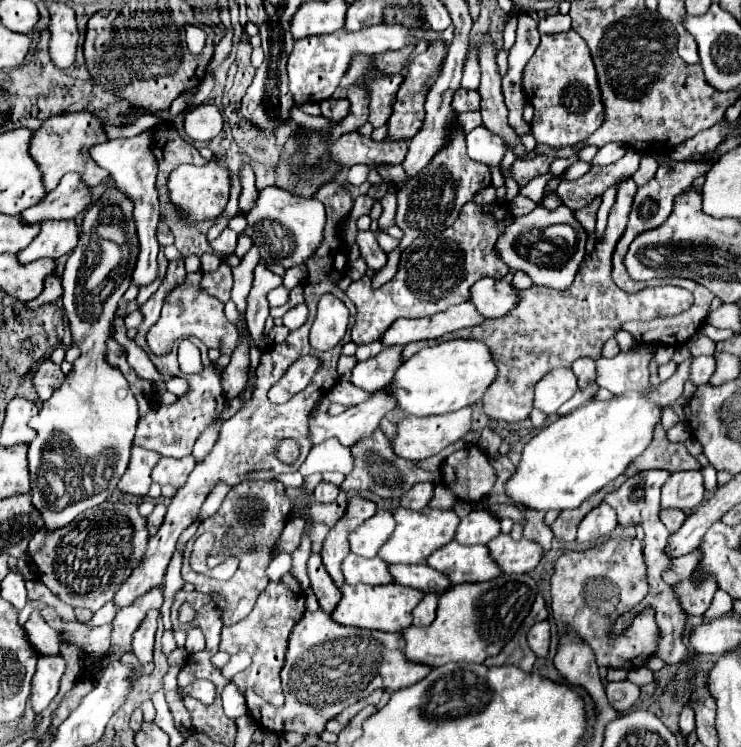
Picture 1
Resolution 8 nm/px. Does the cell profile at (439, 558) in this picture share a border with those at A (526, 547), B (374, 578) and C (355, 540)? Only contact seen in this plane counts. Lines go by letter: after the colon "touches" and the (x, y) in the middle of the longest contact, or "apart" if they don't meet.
A: touches (493, 561)
B: apart
C: apart

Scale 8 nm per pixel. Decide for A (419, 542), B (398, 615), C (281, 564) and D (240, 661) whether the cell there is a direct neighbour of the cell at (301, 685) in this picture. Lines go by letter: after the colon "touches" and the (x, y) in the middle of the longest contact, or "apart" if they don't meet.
A: apart
B: touches (360, 627)
C: apart
D: apart

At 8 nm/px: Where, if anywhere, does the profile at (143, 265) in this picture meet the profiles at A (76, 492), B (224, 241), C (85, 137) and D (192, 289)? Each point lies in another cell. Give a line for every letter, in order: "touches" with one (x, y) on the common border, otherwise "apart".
A: touches (137, 241)
B: apart
C: touches (94, 160)
D: apart

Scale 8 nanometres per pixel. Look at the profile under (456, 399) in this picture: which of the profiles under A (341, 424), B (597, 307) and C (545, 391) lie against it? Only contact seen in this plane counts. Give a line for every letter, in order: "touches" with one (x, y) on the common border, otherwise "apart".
A: touches (391, 395)
B: touches (495, 366)
C: apart

